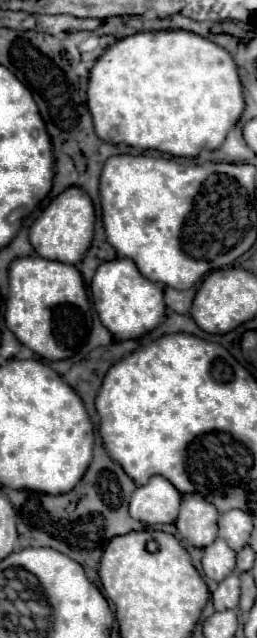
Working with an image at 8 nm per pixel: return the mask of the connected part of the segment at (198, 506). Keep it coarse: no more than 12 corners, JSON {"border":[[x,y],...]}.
{"border":[[184,496],[176,528],[206,548],[218,534],[218,510]]}

